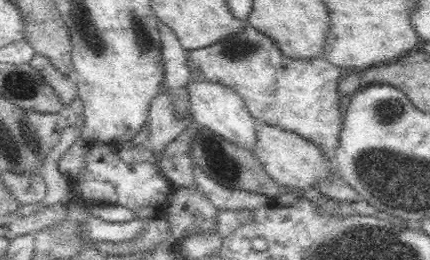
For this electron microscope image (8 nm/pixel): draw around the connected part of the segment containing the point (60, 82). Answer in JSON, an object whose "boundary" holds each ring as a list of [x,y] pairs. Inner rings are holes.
{"boundary":[[[34,53],[34,57],[30,59],[30,65],[40,71],[42,79],[54,89],[54,93],[58,95],[58,99],[62,101],[64,107],[68,107],[68,105],[78,97],[78,85],[74,83],[74,73],[70,73],[72,77],[60,73],[60,71],[52,65],[50,59],[46,59],[46,57],[38,55],[38,53]]]}

